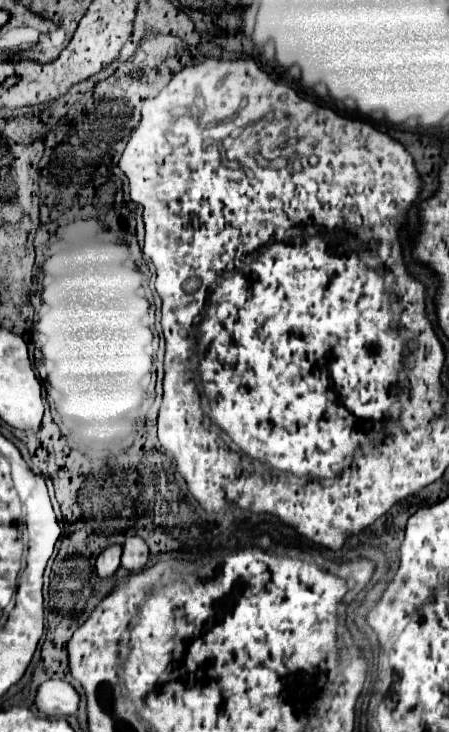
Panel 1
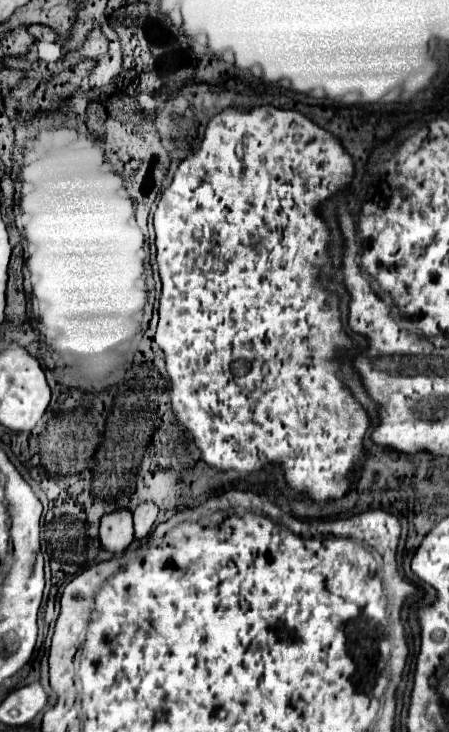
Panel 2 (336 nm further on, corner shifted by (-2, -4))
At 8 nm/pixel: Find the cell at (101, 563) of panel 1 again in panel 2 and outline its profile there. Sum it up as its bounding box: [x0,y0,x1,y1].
[100,510,132,554]

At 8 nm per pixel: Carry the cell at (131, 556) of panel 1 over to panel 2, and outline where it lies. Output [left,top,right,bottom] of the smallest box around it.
[134,504,158,542]

